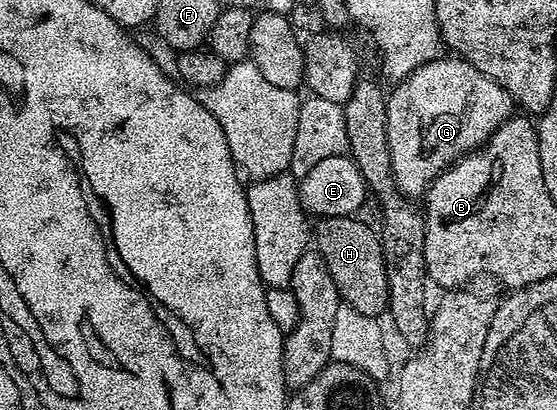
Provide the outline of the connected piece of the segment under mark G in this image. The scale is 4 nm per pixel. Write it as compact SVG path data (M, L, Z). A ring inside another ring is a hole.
M442 55L434 61L423 63L413 73L396 82L388 94L387 107L387 147L391 155L393 184L400 193L410 199L424 198L429 192L429 184L444 169L455 164L460 157L471 153L485 144L487 139L504 121L514 116L513 96L498 81L483 75L475 66L456 55Z

